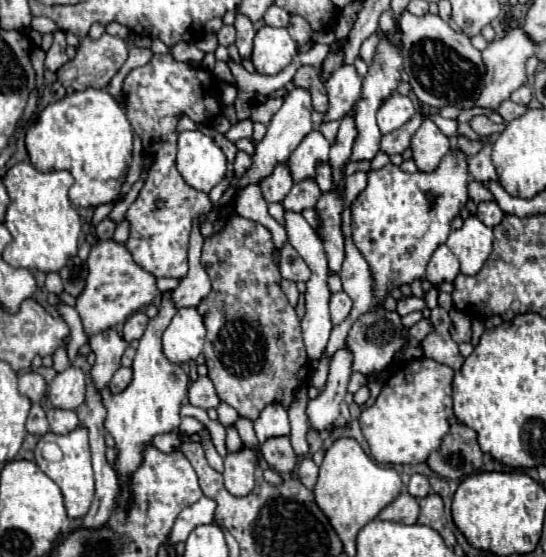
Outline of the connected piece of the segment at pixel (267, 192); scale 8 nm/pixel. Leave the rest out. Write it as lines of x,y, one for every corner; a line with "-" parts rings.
287,163
275,165
273,173
269,177
265,177
265,181
261,181
261,189
263,189
263,197
267,203
275,203
275,201
283,201
285,195
291,191
293,187
293,177
289,173

